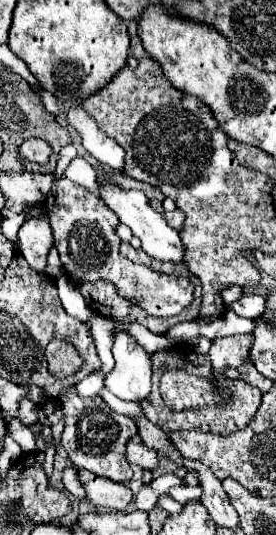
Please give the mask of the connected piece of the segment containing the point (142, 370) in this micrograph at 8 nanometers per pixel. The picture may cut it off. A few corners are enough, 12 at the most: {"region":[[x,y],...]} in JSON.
{"region":[[115,334],[115,366],[105,388],[141,402],[151,392],[151,356]]}

